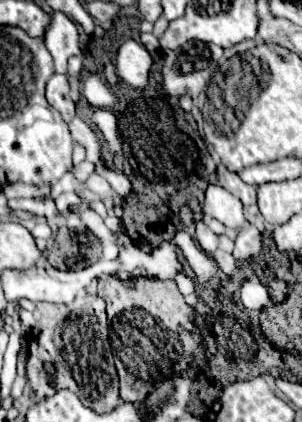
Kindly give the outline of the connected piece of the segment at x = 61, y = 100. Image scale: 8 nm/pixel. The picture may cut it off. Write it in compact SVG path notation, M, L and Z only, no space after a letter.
M56 72L46 82L46 100L62 114L62 118L66 122L70 122L76 116L74 102L70 100L70 84L68 84L68 76L66 74L58 74Z

